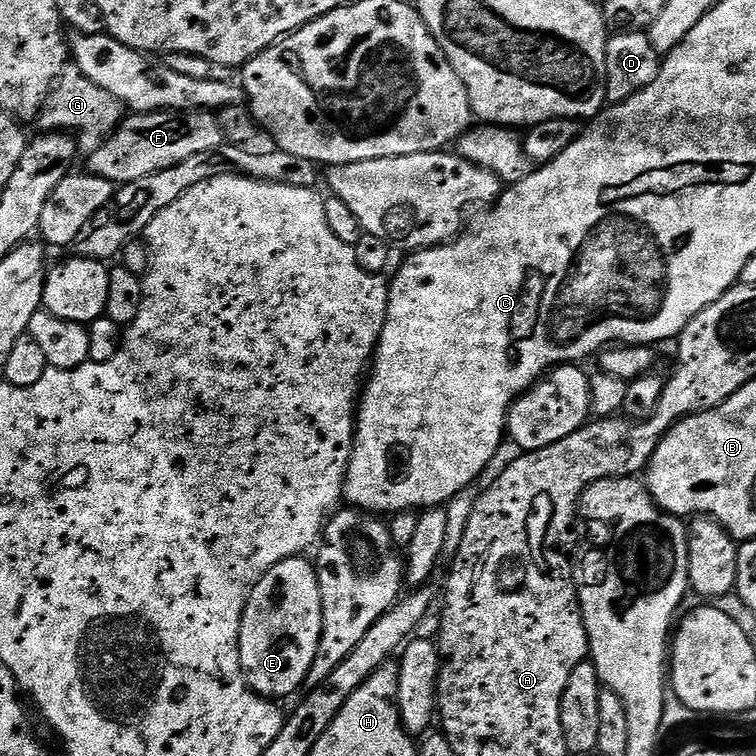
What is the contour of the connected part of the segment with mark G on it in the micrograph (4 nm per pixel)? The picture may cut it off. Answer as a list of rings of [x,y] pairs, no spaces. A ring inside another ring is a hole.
[[[69,62],[64,65],[62,74],[52,85],[52,92],[40,110],[38,128],[40,132],[75,134],[74,140],[79,151],[91,154],[115,132],[125,115],[125,105],[118,98],[114,98],[114,94],[106,94],[102,86],[94,86],[94,82],[90,82],[90,78],[86,78],[86,74],[82,74],[76,64]]]

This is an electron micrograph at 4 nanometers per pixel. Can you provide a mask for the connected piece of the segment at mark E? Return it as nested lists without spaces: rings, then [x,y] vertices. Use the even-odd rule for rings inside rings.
[[[297,558],[278,562],[278,566],[274,566],[274,570],[270,570],[266,578],[254,586],[254,594],[250,594],[246,602],[240,627],[240,665],[244,668],[249,686],[261,696],[280,698],[276,696],[292,696],[300,687],[303,689],[310,674],[310,666],[320,649],[322,594],[315,567],[306,561]]]

